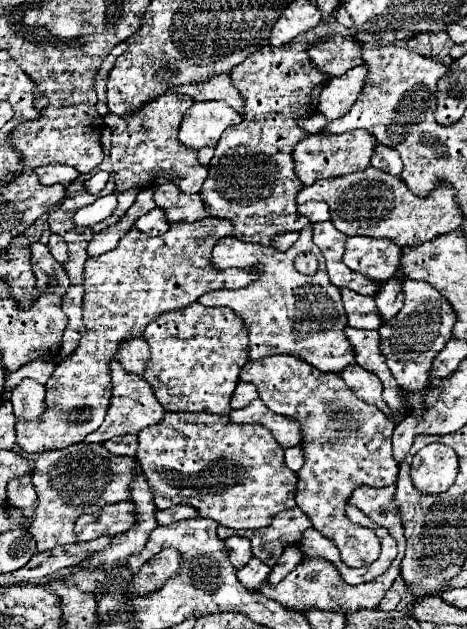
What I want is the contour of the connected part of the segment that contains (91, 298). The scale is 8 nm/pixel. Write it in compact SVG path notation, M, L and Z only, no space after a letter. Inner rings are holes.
M206 217L206 219L194 221L194 223L170 225L170 229L168 229L164 235L160 235L160 237L148 237L148 235L144 235L142 231L138 231L138 229L134 227L134 229L130 229L130 231L120 239L120 243L118 243L116 249L112 249L112 251L106 253L106 255L90 257L90 259L86 261L86 265L84 265L84 289L86 289L86 293L84 293L84 325L86 325L86 333L84 333L84 337L80 339L80 345L76 347L76 351L74 351L66 361L60 361L60 363L56 365L56 371L50 375L50 379L48 379L48 383L46 383L46 413L44 413L40 419L36 419L36 421L18 421L18 423L16 423L18 445L20 445L22 451L26 451L26 453L42 453L44 449L62 449L62 447L68 447L68 445L72 445L72 443L80 443L88 433L96 431L96 429L102 425L104 415L106 415L106 409L108 409L108 405L110 405L110 389L112 389L110 361L116 361L116 355L118 355L116 351L118 351L118 345L120 345L122 339L134 337L134 335L142 335L144 329L146 329L146 325L148 325L150 321L154 321L154 317L158 317L158 315L162 315L162 313L166 313L166 311L170 311L170 309L184 309L186 305L194 303L200 295L204 295L204 293L208 293L208 291L246 287L246 285L228 285L228 279L226 279L224 273L214 273L214 271L210 271L210 251L212 251L214 243L216 243L218 239L222 239L222 237L232 235L232 231L234 231L234 227L230 225L230 221L222 221L222 219L218 219L218 217Z

